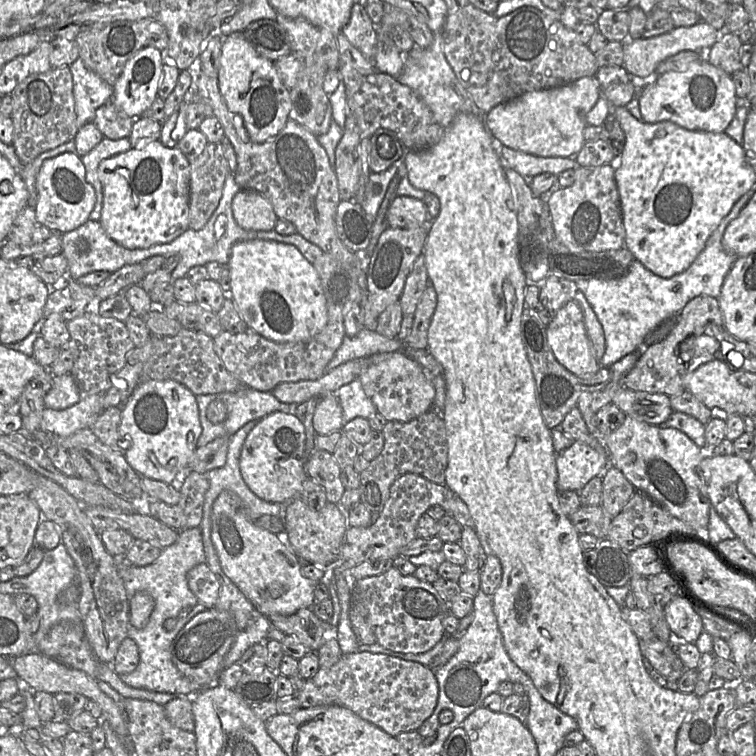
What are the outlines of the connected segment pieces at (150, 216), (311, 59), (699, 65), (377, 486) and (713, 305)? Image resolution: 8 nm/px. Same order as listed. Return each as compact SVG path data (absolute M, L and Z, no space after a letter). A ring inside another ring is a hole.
M151 141L140 147L103 160L98 168L103 188L100 223L107 235L127 249L145 249L167 244L189 229L190 162L178 148L167 148L160 141Z
M278 13L276 21L287 31L291 51L304 54L306 68L297 84L290 89L292 106L289 119L295 120L315 135L325 134L333 120L329 95L323 89L324 77L329 69L339 68L339 50L336 36L326 29L314 26L303 17L289 18Z
M701 59L689 64L684 71L660 75L637 97L643 122L671 122L695 132L724 132L737 111L737 97L731 75Z
M430 409L409 422L387 421L381 432L384 437L383 449L360 473L358 488L360 503L374 515L381 512L389 498L392 484L400 476L411 473L433 483L445 485L448 463L447 431L441 411Z
M698 296L690 300L675 316L670 331L662 340L646 344L630 372L623 378L623 386L633 391L676 396L685 391L684 377L703 364L713 360L726 363L717 339L705 334L709 324L723 325L719 301L711 296Z

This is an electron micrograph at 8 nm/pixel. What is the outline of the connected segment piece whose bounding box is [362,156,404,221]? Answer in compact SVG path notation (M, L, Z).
M402 156L401 159L394 162L387 170L379 173L370 172L365 188L364 201L362 202L362 206L365 209L367 215L372 217L373 221L384 200L385 193L391 181L397 174L397 171L403 162L404 158Z

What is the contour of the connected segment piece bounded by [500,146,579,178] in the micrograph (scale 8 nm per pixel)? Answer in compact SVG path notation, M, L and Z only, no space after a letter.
M507 146L502 147L500 155L508 167L527 178L545 172L559 176L565 170L579 168L574 158L540 157Z

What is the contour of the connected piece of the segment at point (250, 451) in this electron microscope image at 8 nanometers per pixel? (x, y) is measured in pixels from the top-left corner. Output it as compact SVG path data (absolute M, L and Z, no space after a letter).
M276 411L258 420L247 435L240 454L243 480L259 498L272 503L287 504L300 497L305 470L305 427L292 414Z

